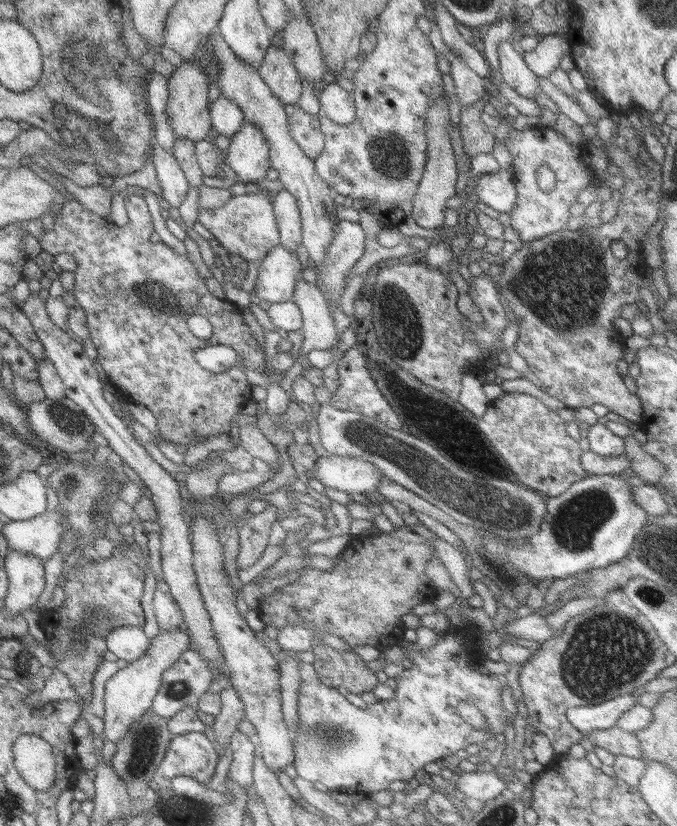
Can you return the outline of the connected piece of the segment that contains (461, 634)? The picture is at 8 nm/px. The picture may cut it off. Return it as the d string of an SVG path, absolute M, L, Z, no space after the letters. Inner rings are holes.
M450 624L450 628L442 634L438 634L438 640L436 644L433 644L429 648L419 648L419 650L412 650L416 642L402 642L400 648L405 653L406 658L414 663L414 667L410 669L405 669L402 673L395 677L396 690L393 699L385 702L375 702L370 704L365 709L360 709L354 706L348 701L346 694L340 693L336 688L326 686L318 680L319 676L316 673L313 664L301 663L298 666L298 671L300 671L300 690L298 690L298 728L294 730L295 735L294 740L294 761L293 765L298 773L298 777L302 778L304 781L310 782L312 785L322 785L329 791L338 790L339 788L355 788L358 792L364 793L367 797L370 797L373 793L387 790L390 783L394 781L408 781L414 778L423 767L432 762L441 763L445 757L451 755L456 755L459 750L465 750L466 747L470 745L483 745L485 742L490 740L490 738L496 736L496 734L504 734L508 722L511 722L512 715L504 709L501 701L501 688L503 684L503 679L497 676L488 676L480 673L476 670L477 665L482 664L479 661L479 656L481 654L481 647L473 642L473 636L475 635L475 628L470 624L462 624L462 626L454 626ZM461 700L466 700L469 704L473 704L482 712L486 717L488 723L487 728L477 730L472 725L468 724L464 719L462 719L458 713L458 704Z

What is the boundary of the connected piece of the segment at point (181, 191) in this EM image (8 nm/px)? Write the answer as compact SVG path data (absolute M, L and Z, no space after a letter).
M157 142L152 147L154 150L152 162L154 162L158 184L162 187L161 197L173 208L178 208L182 197L190 189L189 182L172 153L166 151Z

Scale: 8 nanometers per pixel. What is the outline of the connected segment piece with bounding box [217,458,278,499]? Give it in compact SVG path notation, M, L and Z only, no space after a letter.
M256 458L254 467L251 470L224 473L224 476L218 479L217 496L227 499L250 493L262 483L272 479L277 471L270 468L264 460Z

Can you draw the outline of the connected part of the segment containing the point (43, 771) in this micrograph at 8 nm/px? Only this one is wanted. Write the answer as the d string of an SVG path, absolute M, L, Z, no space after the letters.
M22 734L11 749L17 774L32 789L44 791L55 780L55 757L48 742L36 735Z

